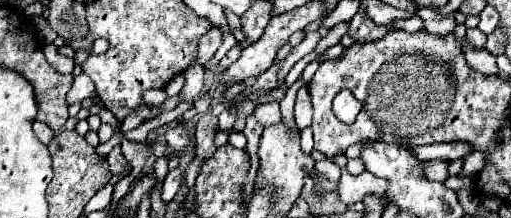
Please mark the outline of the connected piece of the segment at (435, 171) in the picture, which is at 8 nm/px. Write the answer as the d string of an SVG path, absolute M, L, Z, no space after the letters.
M426 161L422 165L422 175L428 181L444 181L448 177L448 161Z

